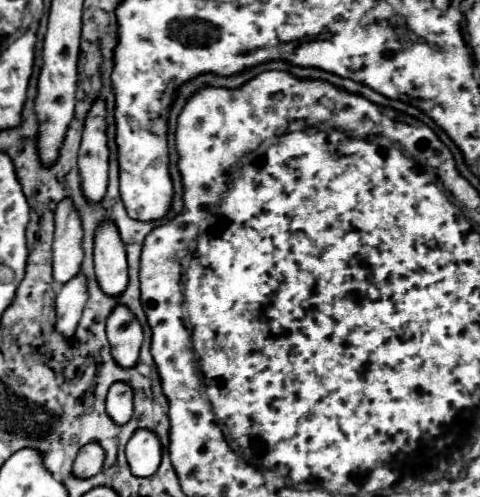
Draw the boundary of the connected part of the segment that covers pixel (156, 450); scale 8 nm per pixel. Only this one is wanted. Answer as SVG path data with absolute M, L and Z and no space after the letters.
M141 428L127 442L127 462L135 476L153 476L161 462L161 442L153 430Z

